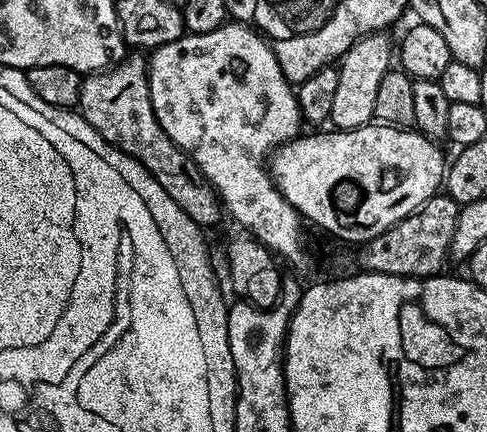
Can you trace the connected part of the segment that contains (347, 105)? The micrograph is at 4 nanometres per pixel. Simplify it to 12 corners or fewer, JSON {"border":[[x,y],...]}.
{"border":[[385,31],[361,36],[340,58],[329,123],[362,128],[392,68]]}

